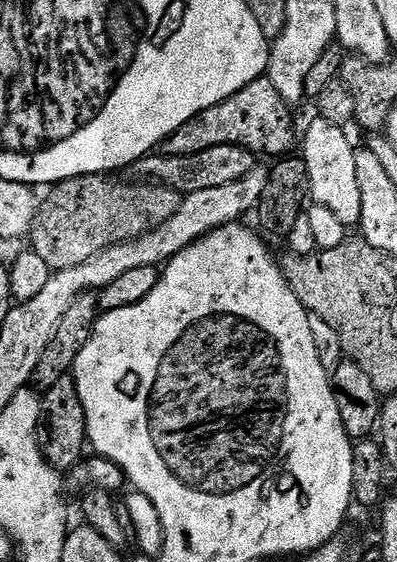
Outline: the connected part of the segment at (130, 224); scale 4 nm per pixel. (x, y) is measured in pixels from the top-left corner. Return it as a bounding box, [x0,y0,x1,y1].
[27,173,182,271]

